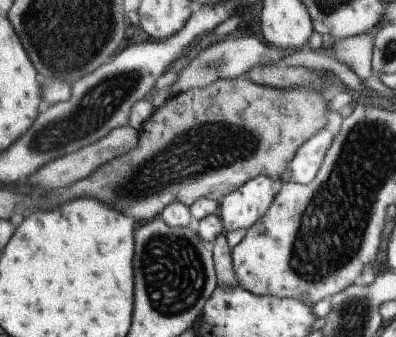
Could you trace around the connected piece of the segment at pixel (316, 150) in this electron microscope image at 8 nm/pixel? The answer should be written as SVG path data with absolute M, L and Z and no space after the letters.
M321 129L306 140L289 161L287 169L290 180L303 185L311 182L333 138L334 136L329 131Z

